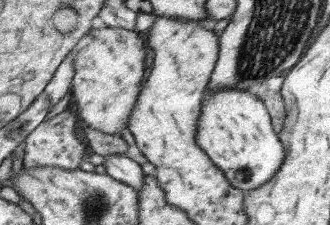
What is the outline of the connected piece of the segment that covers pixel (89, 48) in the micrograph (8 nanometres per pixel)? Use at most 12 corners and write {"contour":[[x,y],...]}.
{"contour":[[91,28],[73,59],[80,122],[118,135],[142,91],[138,31]]}

